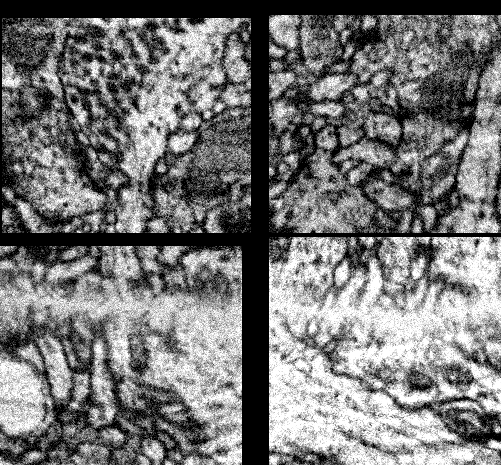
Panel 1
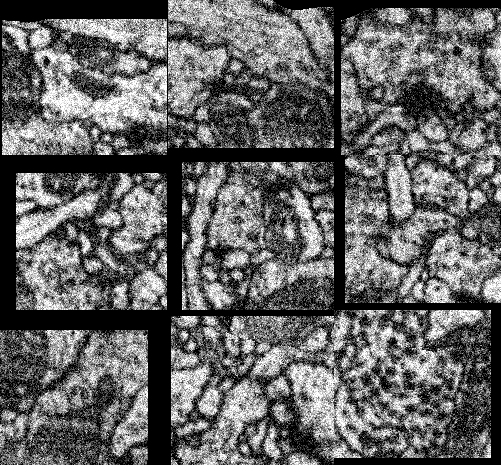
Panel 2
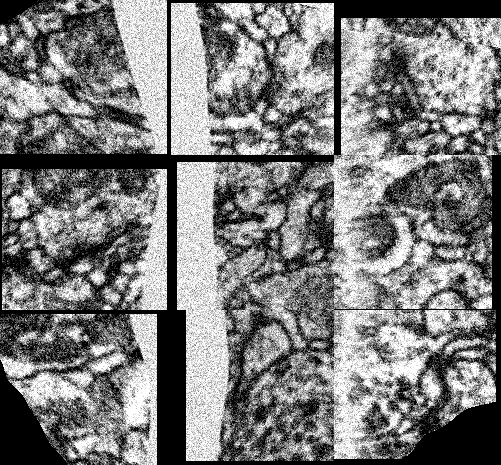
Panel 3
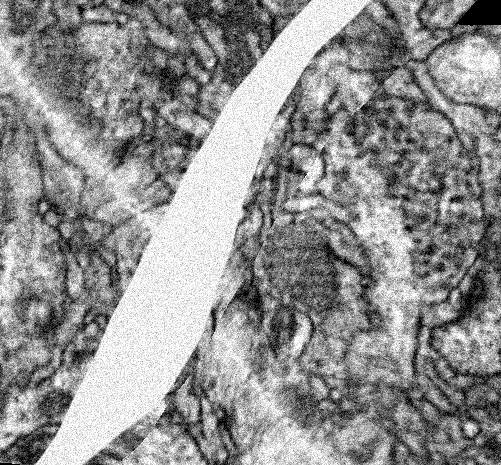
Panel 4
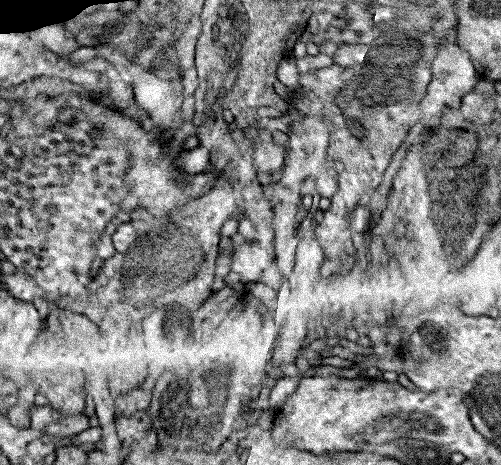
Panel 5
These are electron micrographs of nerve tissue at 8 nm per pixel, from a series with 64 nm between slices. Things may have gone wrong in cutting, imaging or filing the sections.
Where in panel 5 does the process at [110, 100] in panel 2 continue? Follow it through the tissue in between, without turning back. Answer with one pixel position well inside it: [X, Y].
[331, 413]

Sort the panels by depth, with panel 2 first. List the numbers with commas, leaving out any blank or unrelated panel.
2, 5, 3, 4, 1

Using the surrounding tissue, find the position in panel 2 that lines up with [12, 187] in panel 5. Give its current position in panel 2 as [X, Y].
[440, 397]

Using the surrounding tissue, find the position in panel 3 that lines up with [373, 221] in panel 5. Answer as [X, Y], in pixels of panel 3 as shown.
[255, 137]

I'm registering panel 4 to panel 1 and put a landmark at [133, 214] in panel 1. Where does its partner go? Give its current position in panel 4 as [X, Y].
[393, 337]

